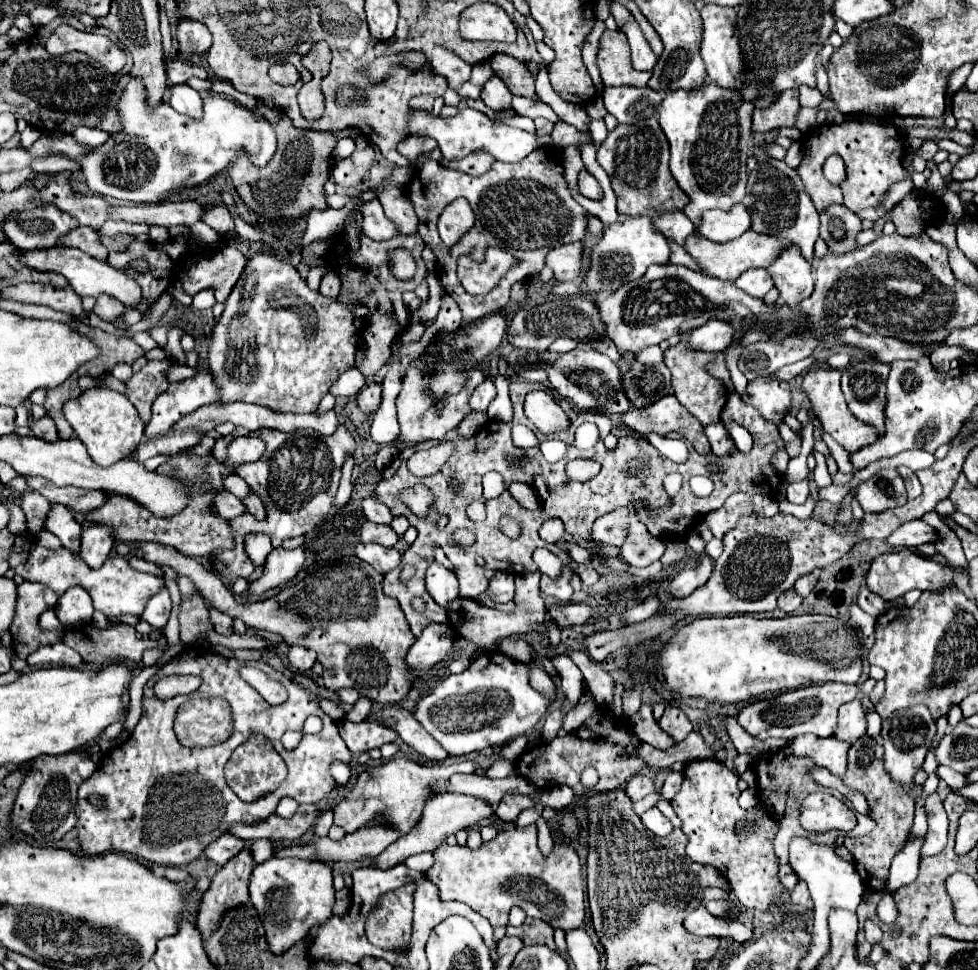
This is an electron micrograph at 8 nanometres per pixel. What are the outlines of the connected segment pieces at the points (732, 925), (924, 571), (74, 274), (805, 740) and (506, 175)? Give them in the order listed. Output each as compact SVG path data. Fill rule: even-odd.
M702 906L686 916L684 928L690 934L700 936L700 938L702 936L718 936L718 938L732 938L732 940L746 942L752 936L752 932L746 926L742 926L742 922L738 922L734 918L728 918L728 920L726 918L718 918L718 916L710 914Z
M908 548L894 550L894 552L888 552L888 554L874 558L870 572L866 576L866 584L872 592L876 592L878 596L882 596L888 602L904 596L910 590L922 590L924 592L924 590L938 590L938 588L944 590L944 586L956 586L954 584L954 568L942 566L942 564L938 564L930 558L924 558L918 552L908 550Z
M50 248L50 250L34 250L34 252L26 252L22 256L22 262L36 268L36 270L44 270L44 272L58 272L64 278L68 278L70 286L74 288L76 294L80 296L92 296L98 298L102 294L122 302L126 308L138 308L140 306L140 298L142 298L142 290L138 286L138 282L124 274L122 270L116 270L104 262L98 262L96 258L84 254L78 248Z
M804 734L800 738L794 738L792 742L794 754L814 758L818 766L828 768L840 778L846 774L850 746L850 742L842 742L836 738L816 738L814 734Z
M548 146L548 148L534 150L522 162L516 162L516 164L494 162L490 172L486 172L484 176L470 176L458 170L450 170L450 168L440 166L434 160L424 162L424 168L414 174L412 182L408 184L408 196L420 218L418 232L438 258L436 260L438 278L446 294L450 294L462 310L462 326L468 326L500 310L502 306L506 306L510 300L512 284L524 280L532 272L542 270L546 266L548 250L582 240L586 236L590 214L572 198L568 184L564 180L562 160L564 160L562 148ZM456 198L466 198L470 202L476 214L476 224L458 244L448 248L440 240L436 224L442 210ZM488 246L496 246L510 252L512 256L520 260L520 264L512 268L500 280L500 284L492 288L492 292L484 296L472 296L464 292L464 288L460 286L460 280L456 278L456 262L462 254L472 254L472 252L474 252L474 258L482 258Z

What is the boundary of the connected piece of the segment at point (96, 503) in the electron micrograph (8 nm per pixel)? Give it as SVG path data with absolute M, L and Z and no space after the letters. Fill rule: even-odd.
M34 476L26 478L26 484L28 484L30 490L40 492L50 502L60 502L60 504L68 506L70 510L82 512L82 514L88 514L88 512L100 508L108 500L108 494L104 494L104 492L80 490L80 488L74 488L74 486L58 488L52 482L48 482L44 478L34 478Z

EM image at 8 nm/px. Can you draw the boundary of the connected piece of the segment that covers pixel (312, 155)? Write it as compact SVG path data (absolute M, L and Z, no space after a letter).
M282 116L278 124L274 124L278 134L278 150L272 160L264 166L252 166L248 156L242 154L238 160L228 168L234 188L238 190L240 198L246 202L248 208L256 210L266 218L286 218L288 222L302 220L304 212L310 210L326 210L324 200L324 182L330 178L330 164L332 164L332 150L342 136L350 136L354 130L342 130L338 134L330 132L312 132L312 130L298 130L292 122Z

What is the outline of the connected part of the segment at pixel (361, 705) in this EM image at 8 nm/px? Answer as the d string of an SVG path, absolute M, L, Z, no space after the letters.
M362 696L362 698L354 704L354 708L352 708L350 712L346 712L346 720L350 720L350 722L362 722L362 720L370 714L370 710L372 710L372 702Z

